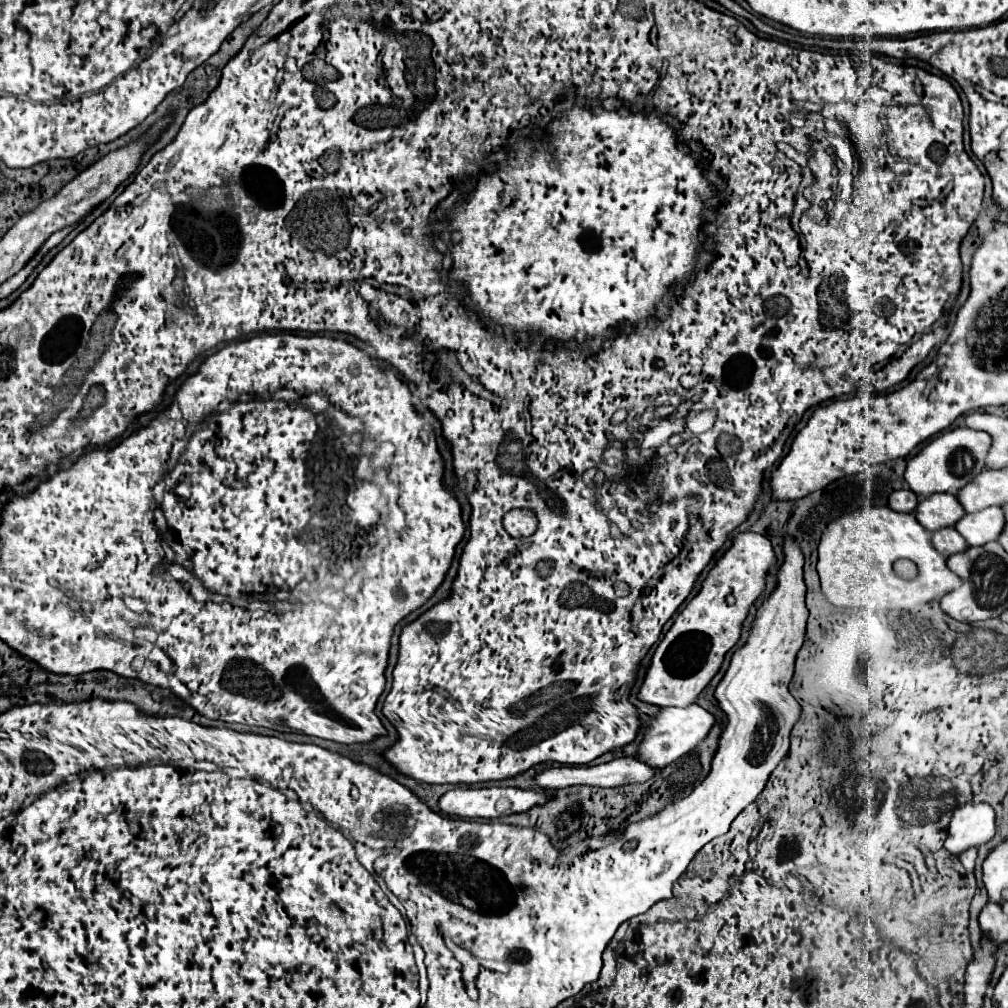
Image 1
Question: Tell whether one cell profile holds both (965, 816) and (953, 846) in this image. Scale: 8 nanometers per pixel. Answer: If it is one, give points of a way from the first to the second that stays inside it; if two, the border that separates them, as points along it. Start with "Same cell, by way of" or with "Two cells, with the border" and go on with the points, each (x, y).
Same cell, by way of (961, 831)

